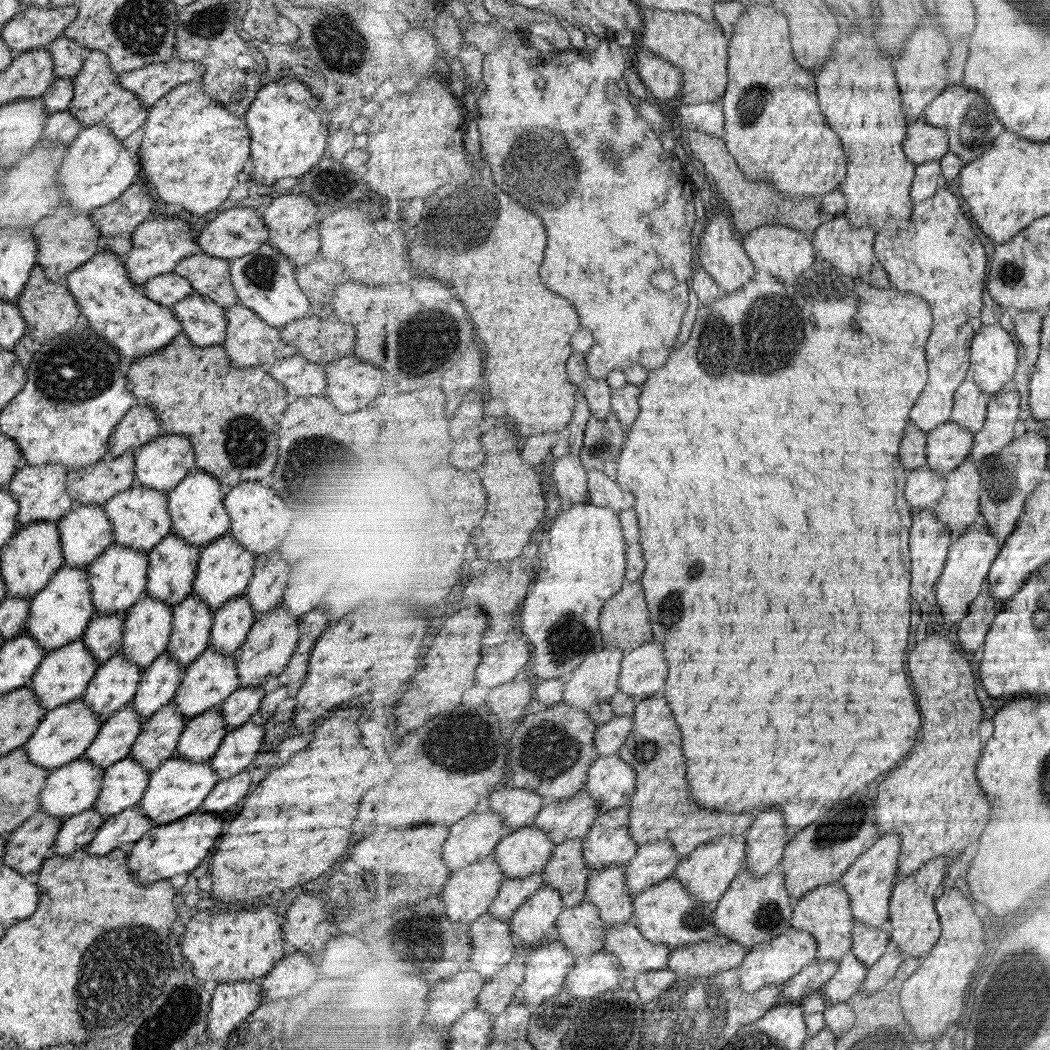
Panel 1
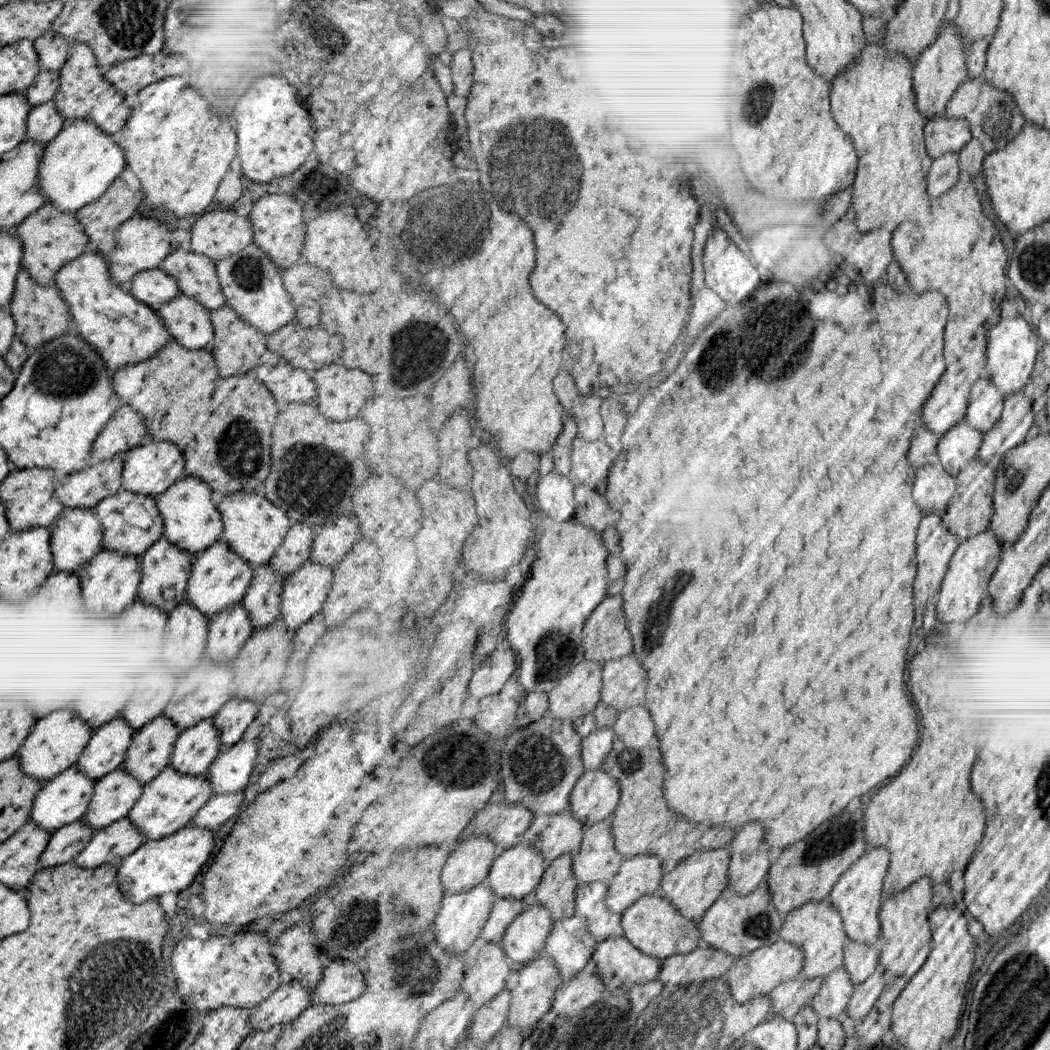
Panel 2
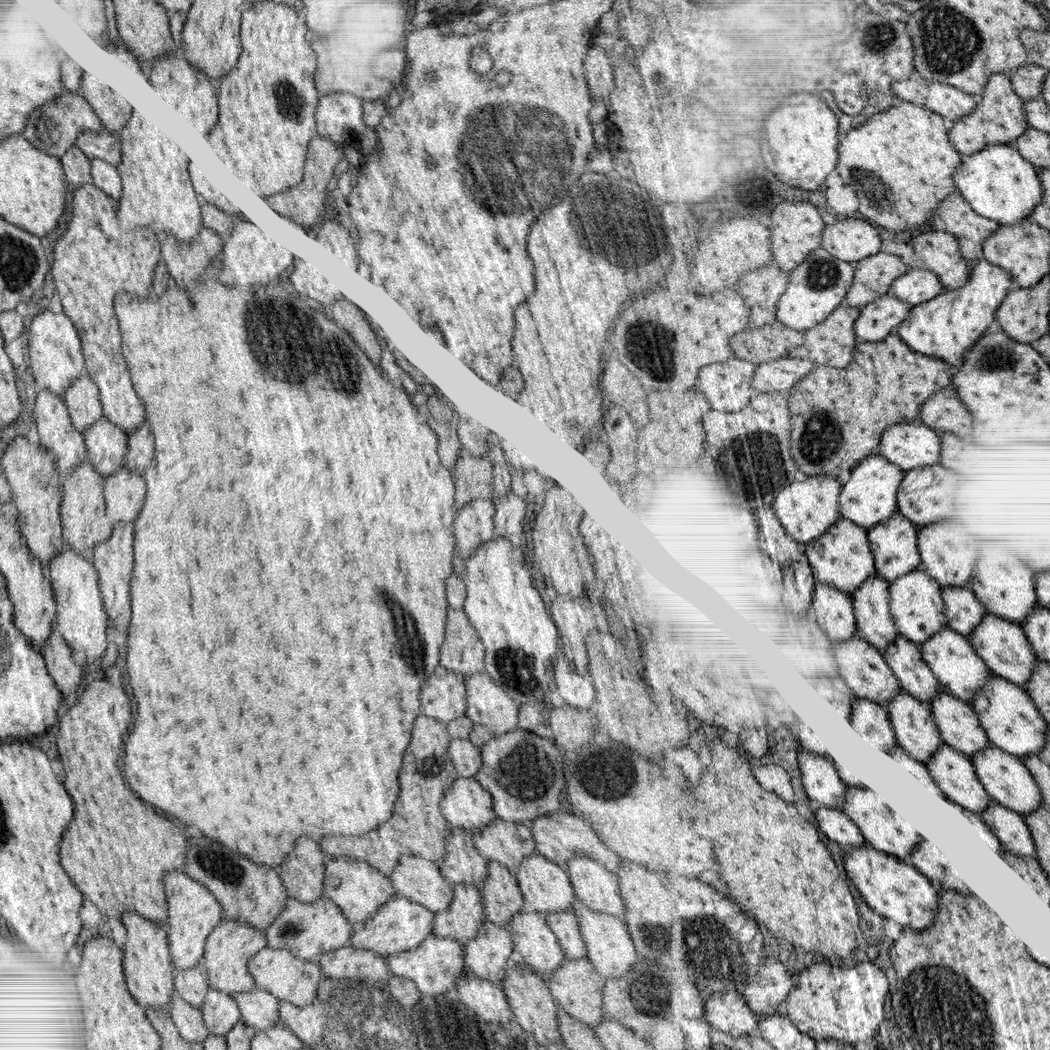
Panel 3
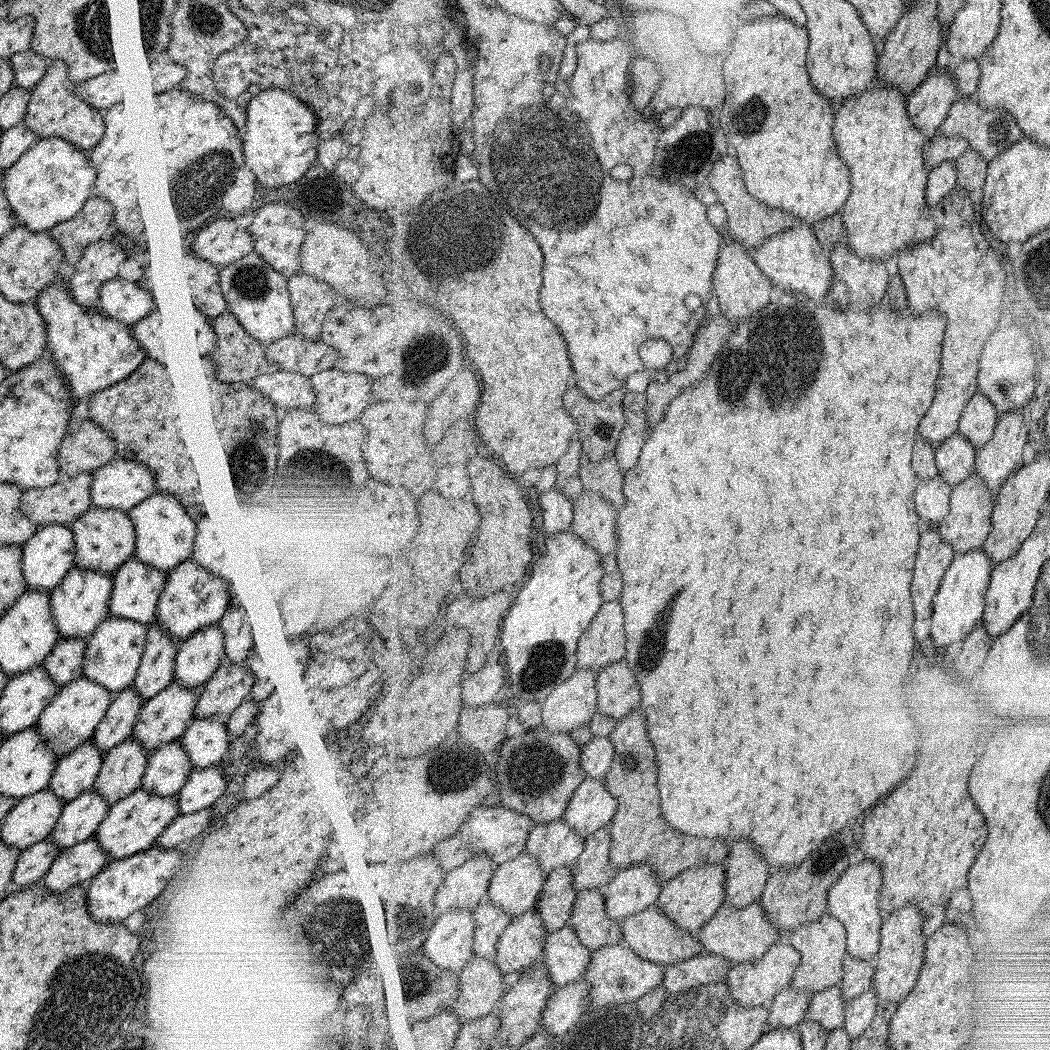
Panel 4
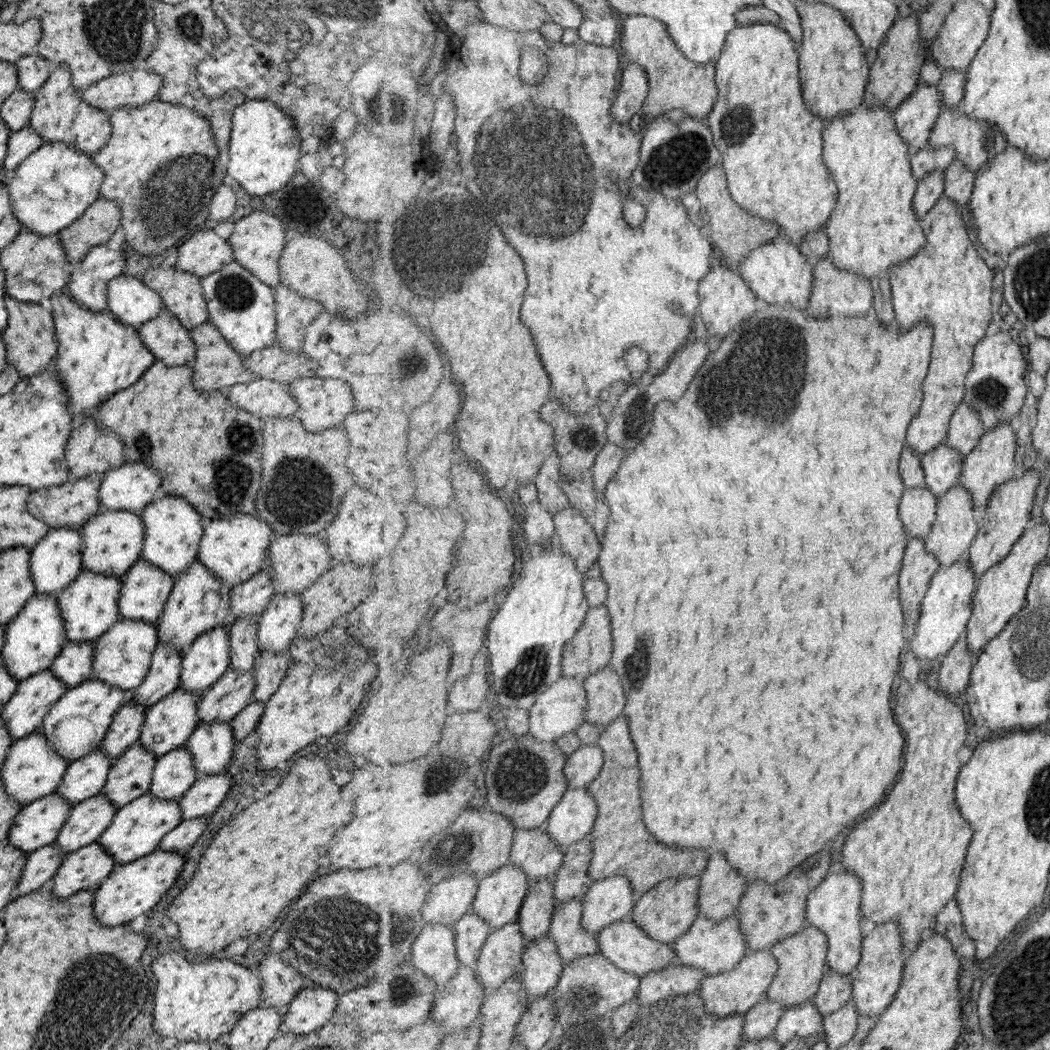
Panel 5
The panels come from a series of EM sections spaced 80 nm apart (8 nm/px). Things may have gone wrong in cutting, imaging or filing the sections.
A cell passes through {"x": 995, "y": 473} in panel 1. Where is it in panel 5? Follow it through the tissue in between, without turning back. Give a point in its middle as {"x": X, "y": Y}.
{"x": 1009, "y": 515}

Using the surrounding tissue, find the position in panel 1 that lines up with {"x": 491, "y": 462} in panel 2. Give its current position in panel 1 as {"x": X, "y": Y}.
{"x": 497, "y": 452}

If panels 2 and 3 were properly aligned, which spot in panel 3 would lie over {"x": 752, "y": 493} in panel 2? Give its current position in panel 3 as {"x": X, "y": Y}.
{"x": 313, "y": 495}

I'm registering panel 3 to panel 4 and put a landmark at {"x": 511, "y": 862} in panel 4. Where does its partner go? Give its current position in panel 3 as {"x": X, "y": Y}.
{"x": 555, "y": 871}

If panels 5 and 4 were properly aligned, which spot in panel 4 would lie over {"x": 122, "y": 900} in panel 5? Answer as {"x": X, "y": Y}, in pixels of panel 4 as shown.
{"x": 106, "y": 904}

